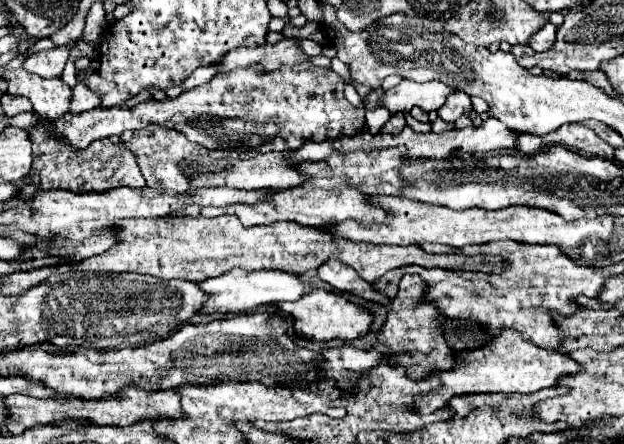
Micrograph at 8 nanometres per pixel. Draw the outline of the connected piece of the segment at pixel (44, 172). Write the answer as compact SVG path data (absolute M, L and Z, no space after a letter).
M42 126L28 130L28 136L30 136L30 142L32 142L32 150L34 150L32 170L38 172L40 186L24 184L20 188L16 198L24 204L30 204L32 194L36 190L64 188L64 190L70 190L70 192L86 194L86 192L108 192L108 190L114 190L114 188L120 188L120 186L132 186L132 188L144 186L144 178L142 178L140 168L136 164L136 156L130 150L126 150L122 142L114 144L106 138L106 140L96 140L86 150L76 150L76 148L68 146L66 142L60 142L58 138L54 138L48 132L48 128L42 128Z

